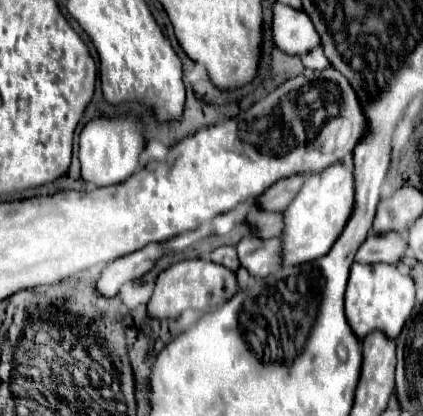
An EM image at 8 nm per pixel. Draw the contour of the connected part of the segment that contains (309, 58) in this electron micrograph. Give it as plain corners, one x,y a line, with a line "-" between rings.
322,46
314,48
310,54
304,54
304,56
302,56
302,64
304,64
306,68
310,68
310,70
324,70
326,66
330,66
328,58
324,56

